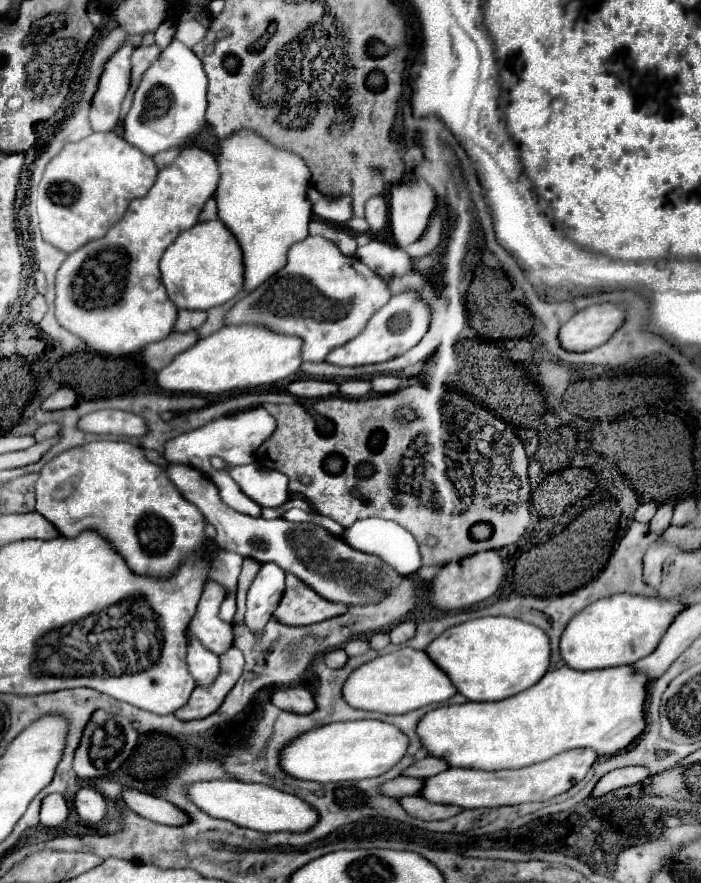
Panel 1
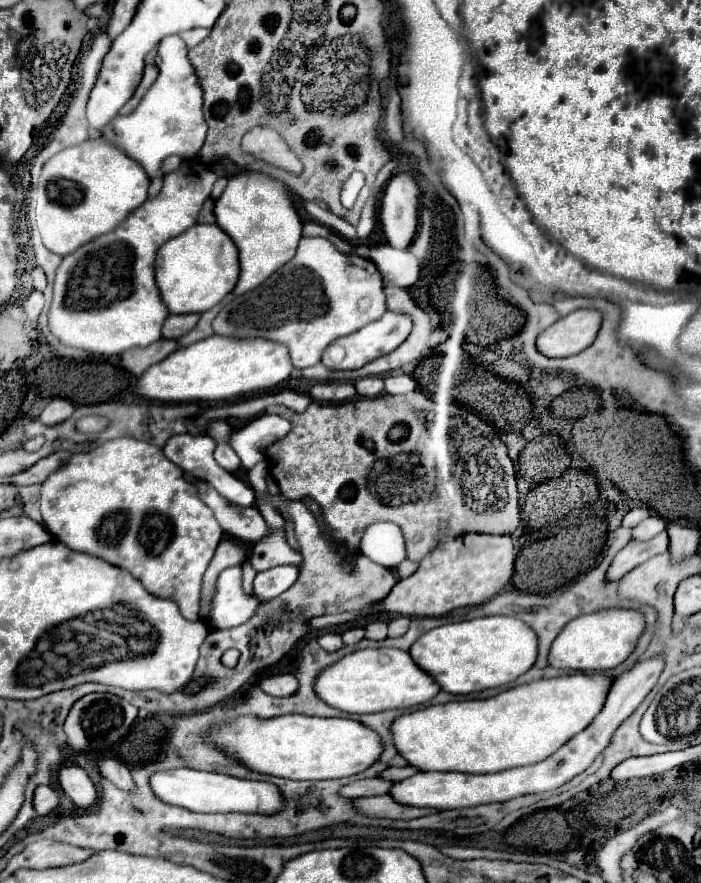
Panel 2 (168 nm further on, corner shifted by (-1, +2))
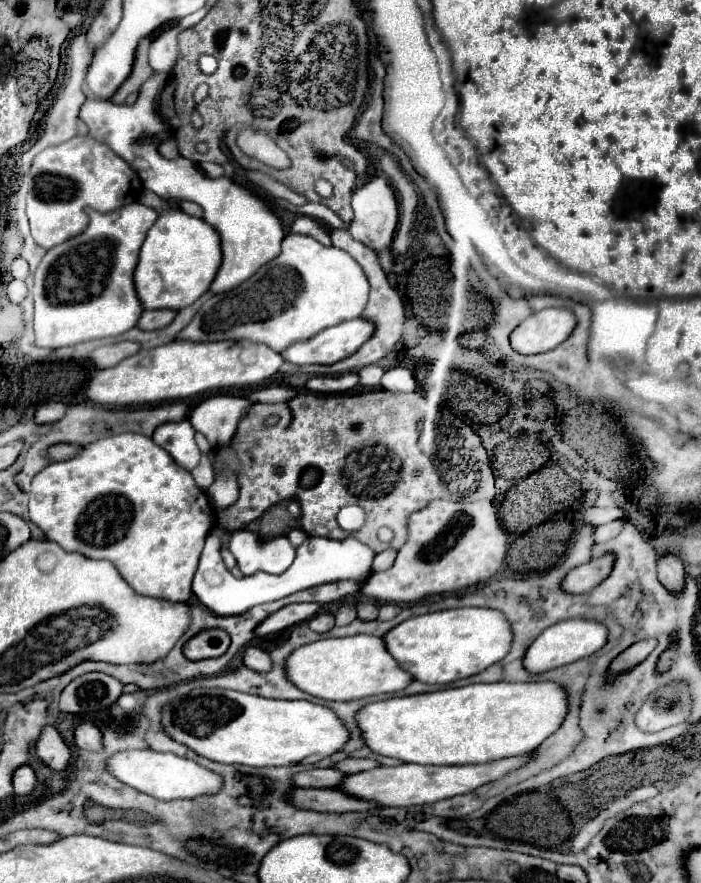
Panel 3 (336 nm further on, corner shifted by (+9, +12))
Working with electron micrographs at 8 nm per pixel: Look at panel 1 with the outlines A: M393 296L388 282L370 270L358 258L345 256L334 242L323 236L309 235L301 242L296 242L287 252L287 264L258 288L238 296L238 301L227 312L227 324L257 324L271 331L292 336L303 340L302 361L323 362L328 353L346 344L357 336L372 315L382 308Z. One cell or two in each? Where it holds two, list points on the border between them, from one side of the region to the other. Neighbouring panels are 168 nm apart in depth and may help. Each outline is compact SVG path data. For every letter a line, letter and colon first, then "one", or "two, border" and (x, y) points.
A: one

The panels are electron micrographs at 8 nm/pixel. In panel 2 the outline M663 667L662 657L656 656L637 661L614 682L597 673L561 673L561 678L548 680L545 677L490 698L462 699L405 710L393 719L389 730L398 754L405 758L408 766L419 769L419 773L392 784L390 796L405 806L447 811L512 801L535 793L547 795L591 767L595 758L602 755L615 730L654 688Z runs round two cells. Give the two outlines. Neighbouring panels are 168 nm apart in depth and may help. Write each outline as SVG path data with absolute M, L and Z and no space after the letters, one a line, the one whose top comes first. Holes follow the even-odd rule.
M656 656L645 661L637 661L630 670L624 671L619 679L615 679L608 690L607 699L595 719L588 724L585 730L579 732L561 746L557 752L541 762L517 768L503 770L488 774L466 774L460 772L419 771L409 778L395 782L390 788L390 796L397 803L405 806L426 807L437 811L453 809L467 809L479 804L492 804L491 802L512 801L535 793L549 794L553 789L572 780L591 763L602 755L610 744L615 730L625 721L640 703L648 696L662 674L664 661Z
M571 672L560 675L563 676L551 680L545 677L529 684L518 685L490 698L462 699L405 710L401 716L393 719L389 726L392 742L408 766L413 766L419 771L488 774L541 762L587 728L603 708L608 690L613 683L597 673L584 675Z

